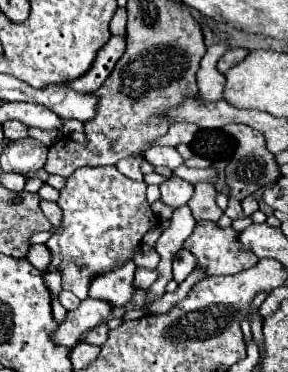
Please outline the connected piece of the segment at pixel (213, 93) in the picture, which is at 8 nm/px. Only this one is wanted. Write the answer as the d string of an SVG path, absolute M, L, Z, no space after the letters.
M212 45L202 57L196 77L198 77L198 87L204 101L218 101L224 97L224 75L216 73L218 71L216 59L220 59L226 49L228 49L226 45Z

